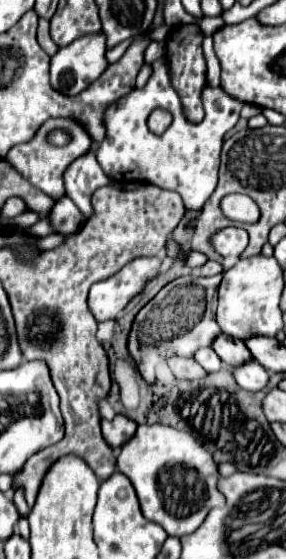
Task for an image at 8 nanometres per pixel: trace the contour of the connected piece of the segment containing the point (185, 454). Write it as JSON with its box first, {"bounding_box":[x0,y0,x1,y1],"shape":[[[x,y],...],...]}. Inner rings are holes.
{"bounding_box":[116,425,226,537],"shape":[[[138,425],[134,441],[118,451],[116,467],[132,481],[144,517],[162,525],[172,537],[194,533],[210,509],[226,503],[226,497],[218,491],[220,471],[212,455],[190,433],[170,425]]]}

